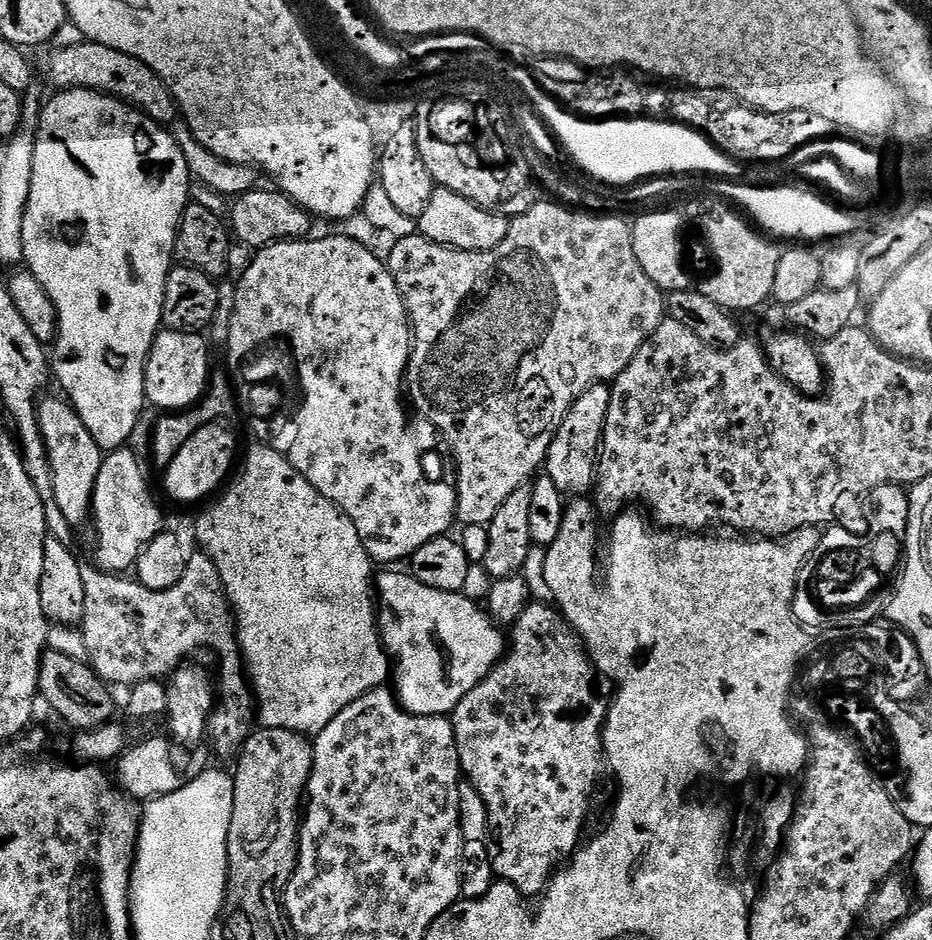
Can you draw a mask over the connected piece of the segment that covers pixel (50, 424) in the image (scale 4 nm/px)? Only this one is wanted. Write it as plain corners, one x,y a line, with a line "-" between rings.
59,395
47,396
39,401
36,420
40,424
40,433
52,471
54,502
58,502
58,510
62,510
66,522
73,526
84,523
87,525
92,514
94,486
98,482
98,470
102,470
105,453
98,446
98,442
94,442
90,430
86,430
82,418
67,399

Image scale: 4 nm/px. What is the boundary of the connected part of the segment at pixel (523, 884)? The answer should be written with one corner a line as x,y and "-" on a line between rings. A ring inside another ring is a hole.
529,602
526,610
522,610
522,614
516,619
516,623
511,625
510,647
504,659
481,684
474,686
474,690
470,690
470,694
466,694
466,698
462,698
462,702
458,702
456,709
450,713
461,773
466,777
467,783
472,784
482,794
482,800
486,802
488,811
488,827
494,840
497,840
496,848
494,844
494,851
490,856
493,873
503,883
513,884
525,898
536,895
539,897
547,889
561,865
576,855
582,844
580,835
583,834
584,827
588,824
588,815
592,812
592,799
596,796
596,787
599,786
604,772
606,776
604,728
610,704
609,701
604,701
599,682
601,683
592,660
588,656
588,649
585,648
580,635
564,619
559,608
551,603

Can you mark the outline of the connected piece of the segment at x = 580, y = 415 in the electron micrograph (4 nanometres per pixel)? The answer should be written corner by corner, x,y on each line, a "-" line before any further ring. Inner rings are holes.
595,384
586,389
574,402
566,414
562,426
558,426
554,442
546,461
546,475
558,486
558,490
568,498
580,498
583,492
593,491
598,475
600,441
604,439
606,414
610,410
611,387
608,384
-
574,496
574,497
572,497

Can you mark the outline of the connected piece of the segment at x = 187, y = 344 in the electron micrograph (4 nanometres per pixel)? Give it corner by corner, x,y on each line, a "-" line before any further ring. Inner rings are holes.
161,330
144,367
144,395
149,405
160,410
183,410
192,407
204,395
210,384
208,372
210,344
203,335
194,332

